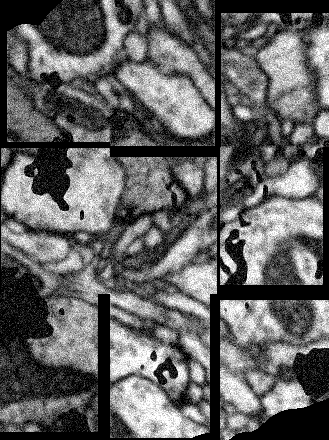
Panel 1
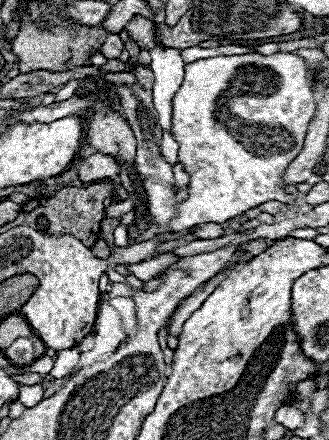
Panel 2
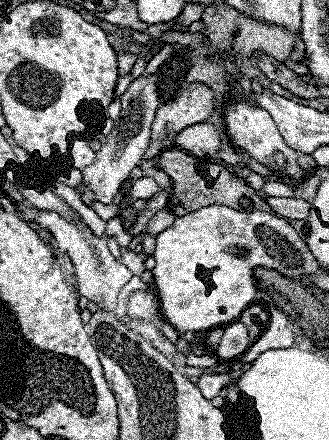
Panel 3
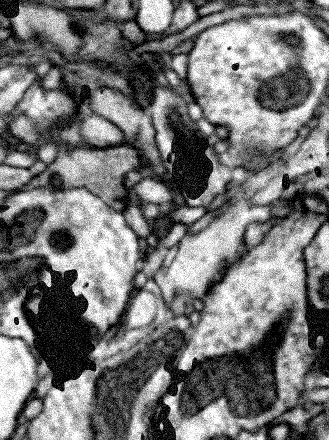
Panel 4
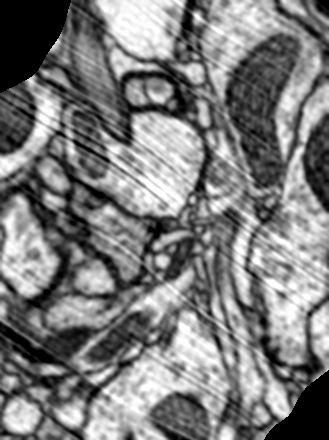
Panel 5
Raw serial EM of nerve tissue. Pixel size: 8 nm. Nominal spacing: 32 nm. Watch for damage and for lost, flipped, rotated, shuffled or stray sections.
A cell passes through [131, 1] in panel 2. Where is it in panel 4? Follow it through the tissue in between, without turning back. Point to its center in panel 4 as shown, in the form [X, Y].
[121, 8]

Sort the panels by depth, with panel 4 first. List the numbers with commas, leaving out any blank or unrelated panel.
4, 3, 5, 1, 2

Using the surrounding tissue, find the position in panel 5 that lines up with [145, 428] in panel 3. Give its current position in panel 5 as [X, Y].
[287, 66]

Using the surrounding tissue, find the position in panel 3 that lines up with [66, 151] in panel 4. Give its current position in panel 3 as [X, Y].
[235, 172]

